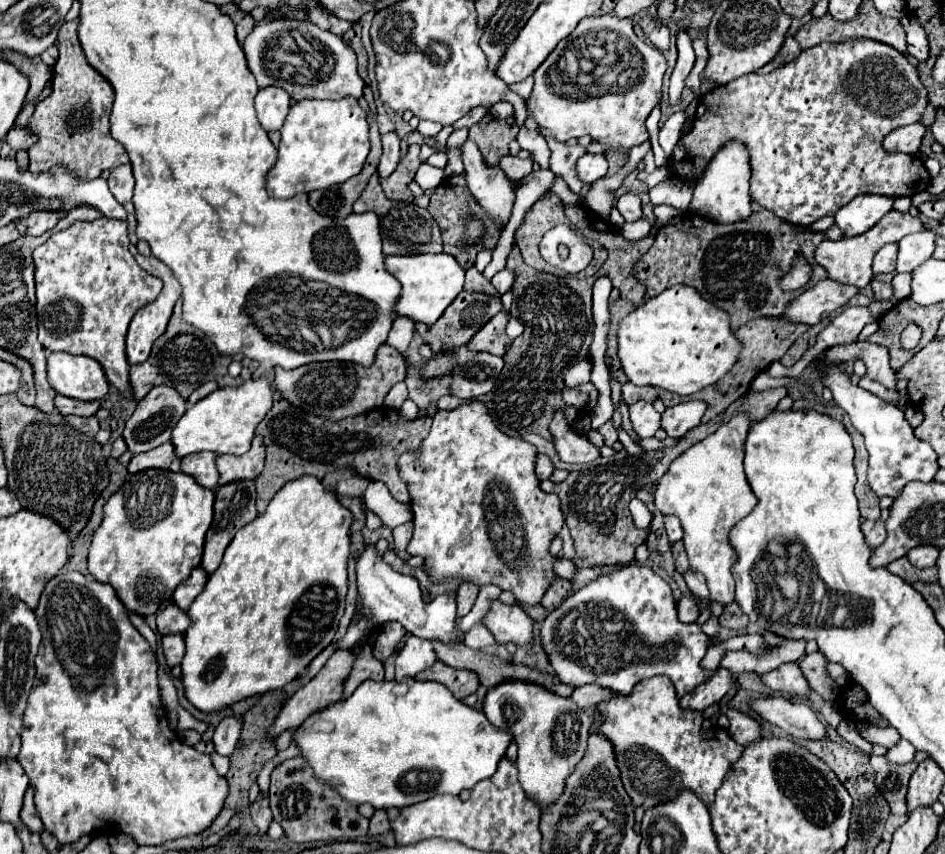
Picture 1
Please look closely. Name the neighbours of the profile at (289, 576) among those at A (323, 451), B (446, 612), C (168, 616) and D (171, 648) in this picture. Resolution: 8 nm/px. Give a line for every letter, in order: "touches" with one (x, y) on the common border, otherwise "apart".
A: touches (285, 484)
B: touches (318, 654)
C: touches (189, 619)
D: touches (185, 648)

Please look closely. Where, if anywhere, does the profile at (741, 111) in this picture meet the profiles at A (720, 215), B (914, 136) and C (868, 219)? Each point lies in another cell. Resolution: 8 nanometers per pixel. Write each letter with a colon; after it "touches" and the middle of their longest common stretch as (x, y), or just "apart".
A: touches (749, 163)
B: touches (893, 130)
C: touches (863, 194)

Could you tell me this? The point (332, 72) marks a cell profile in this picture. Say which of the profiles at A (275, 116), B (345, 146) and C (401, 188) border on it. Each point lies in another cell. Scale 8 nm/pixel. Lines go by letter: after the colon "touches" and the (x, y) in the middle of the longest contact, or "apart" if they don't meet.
A: touches (278, 87)
B: touches (328, 99)
C: apart

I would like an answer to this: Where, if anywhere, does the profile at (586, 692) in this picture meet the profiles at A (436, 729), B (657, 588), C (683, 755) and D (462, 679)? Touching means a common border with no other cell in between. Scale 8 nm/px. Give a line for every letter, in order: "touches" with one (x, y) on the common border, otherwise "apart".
A: apart
B: touches (593, 683)
C: touches (602, 700)
D: apart

